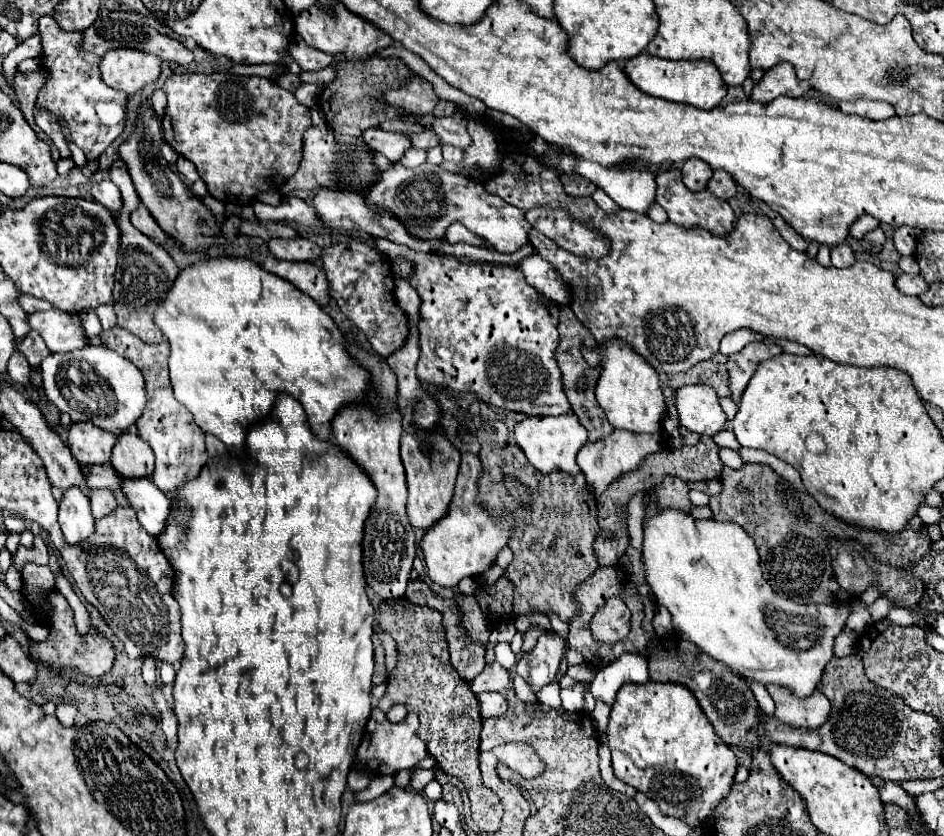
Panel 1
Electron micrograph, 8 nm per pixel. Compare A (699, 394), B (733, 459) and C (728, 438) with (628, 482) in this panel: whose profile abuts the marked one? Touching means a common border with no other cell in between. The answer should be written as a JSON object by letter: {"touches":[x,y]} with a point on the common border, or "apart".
{"A":{"touches":[707,435]},"B":{"touches":[720,458]},"C":{"touches":[715,442]}}

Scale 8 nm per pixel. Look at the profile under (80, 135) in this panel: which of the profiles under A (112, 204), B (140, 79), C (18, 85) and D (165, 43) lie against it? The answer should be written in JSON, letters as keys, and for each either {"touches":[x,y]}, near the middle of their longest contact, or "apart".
{"A":"apart","B":{"touches":[108,84]},"C":{"touches":[41,87]},"D":{"touches":[85,49]}}

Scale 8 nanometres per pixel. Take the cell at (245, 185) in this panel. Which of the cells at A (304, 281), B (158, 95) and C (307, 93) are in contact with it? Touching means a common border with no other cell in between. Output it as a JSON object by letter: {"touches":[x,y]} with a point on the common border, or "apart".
{"A":"apart","B":{"touches":[166,102]},"C":{"touches":[299,100]}}

